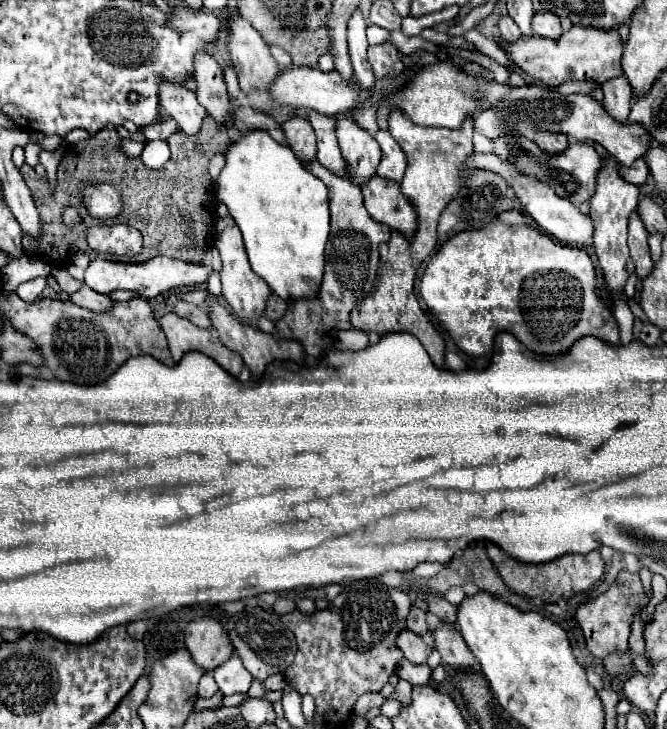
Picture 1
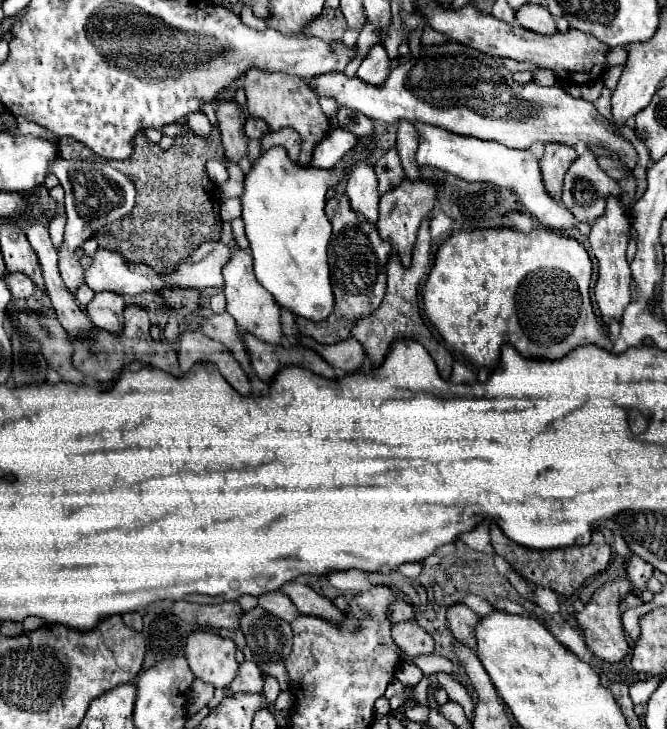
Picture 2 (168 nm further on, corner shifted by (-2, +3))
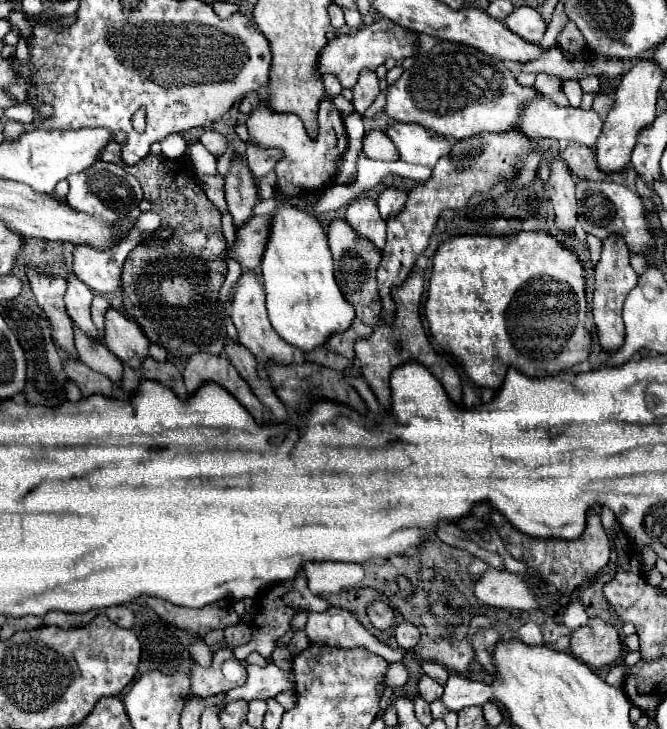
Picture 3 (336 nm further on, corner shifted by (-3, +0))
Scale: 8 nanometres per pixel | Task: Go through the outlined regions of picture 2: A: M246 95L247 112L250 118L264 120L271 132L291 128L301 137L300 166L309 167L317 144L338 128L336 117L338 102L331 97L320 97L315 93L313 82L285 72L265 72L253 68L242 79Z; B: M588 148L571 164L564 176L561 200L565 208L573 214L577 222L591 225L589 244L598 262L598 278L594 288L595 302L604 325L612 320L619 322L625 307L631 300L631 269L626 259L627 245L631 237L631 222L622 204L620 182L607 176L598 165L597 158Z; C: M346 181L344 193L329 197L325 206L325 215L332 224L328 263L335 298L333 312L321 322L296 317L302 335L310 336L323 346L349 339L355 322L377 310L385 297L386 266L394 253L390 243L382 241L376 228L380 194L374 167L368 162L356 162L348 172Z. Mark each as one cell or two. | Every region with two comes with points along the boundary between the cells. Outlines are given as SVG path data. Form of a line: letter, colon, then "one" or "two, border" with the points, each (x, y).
A: two, border (320, 97), (318, 99), (320, 108), (332, 128)
B: two, border (619, 199), (610, 196), (606, 200), (604, 212), (591, 225)
C: two, border (345, 192), (347, 203), (375, 225)

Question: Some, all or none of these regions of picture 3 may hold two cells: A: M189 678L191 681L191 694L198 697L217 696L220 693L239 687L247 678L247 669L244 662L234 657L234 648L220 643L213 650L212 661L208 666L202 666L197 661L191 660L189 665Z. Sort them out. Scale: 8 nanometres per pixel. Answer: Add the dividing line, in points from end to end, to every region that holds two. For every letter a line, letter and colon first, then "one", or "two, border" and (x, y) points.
A: one

